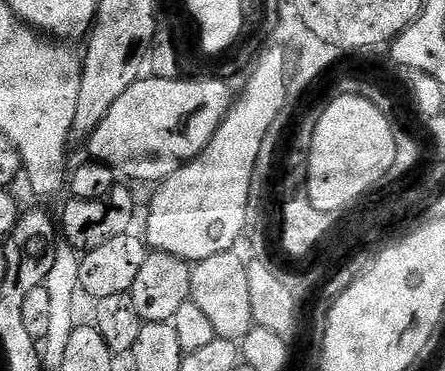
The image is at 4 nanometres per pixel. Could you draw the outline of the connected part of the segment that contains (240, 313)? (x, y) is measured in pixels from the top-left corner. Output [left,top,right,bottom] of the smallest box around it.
[192,252,256,344]

